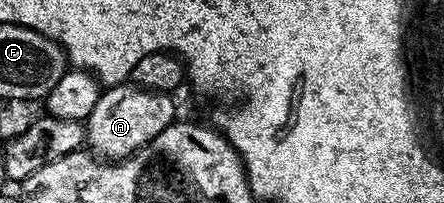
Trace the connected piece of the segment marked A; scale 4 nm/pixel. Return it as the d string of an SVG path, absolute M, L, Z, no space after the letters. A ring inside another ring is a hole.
M122 84L102 89L95 108L85 122L87 146L94 155L105 160L124 160L142 150L152 138L159 136L178 117L174 99L136 84Z

